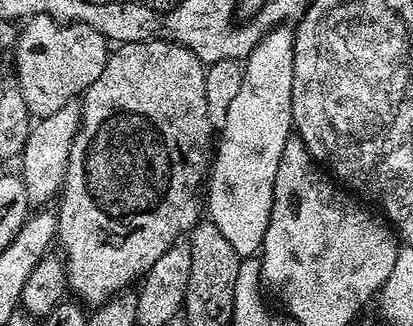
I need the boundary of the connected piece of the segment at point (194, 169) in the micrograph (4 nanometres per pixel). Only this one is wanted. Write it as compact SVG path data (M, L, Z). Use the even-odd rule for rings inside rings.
M145 41L144 43L122 43L109 54L100 79L87 87L80 98L82 123L78 127L76 139L70 145L70 158L66 168L66 182L60 190L60 200L56 205L58 218L57 244L62 244L61 252L66 262L66 284L69 292L83 306L105 305L111 297L129 290L130 285L146 276L147 271L172 246L179 244L181 235L189 234L204 213L204 190L212 172L212 154L216 149L216 130L208 119L208 95L204 95L206 65L190 49L171 41Z

